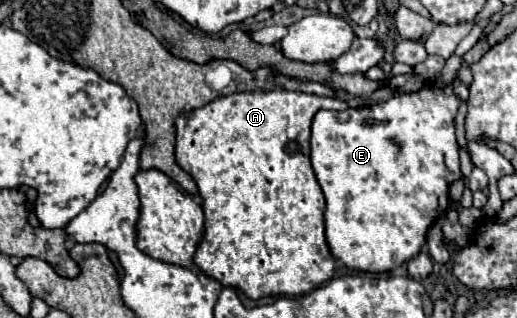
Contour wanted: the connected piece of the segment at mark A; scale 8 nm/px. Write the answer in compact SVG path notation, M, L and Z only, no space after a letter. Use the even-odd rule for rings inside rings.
M383 86L375 90L369 98L351 98L347 102L341 102L337 98L325 98L325 96L315 96L315 94L303 94L303 92L289 92L289 90L255 90L255 92L245 92L245 94L229 94L229 96L219 96L213 102L209 102L203 108L185 112L177 118L177 142L175 142L175 156L177 164L189 172L197 184L199 196L203 198L203 214L205 214L205 234L201 242L197 244L193 262L199 268L201 274L207 278L213 278L221 282L221 286L229 286L235 290L241 290L247 298L261 298L261 296L299 296L315 290L323 282L327 282L333 272L335 272L335 258L329 252L329 246L325 242L325 226L323 226L323 212L325 212L325 198L321 192L321 186L313 174L311 160L309 160L309 134L311 134L311 118L315 116L317 110L327 108L327 110L345 110L345 108L359 108L359 106L369 106L375 102L383 102L393 96L393 90L389 86Z

